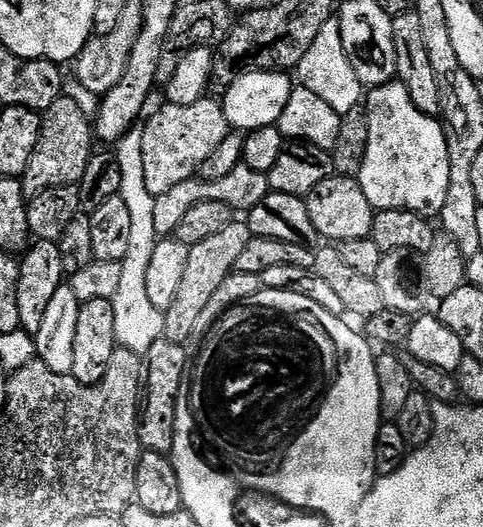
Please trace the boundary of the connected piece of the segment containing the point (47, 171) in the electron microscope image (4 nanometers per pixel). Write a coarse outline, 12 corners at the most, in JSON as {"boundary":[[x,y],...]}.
{"boundary":[[66,94],[42,113],[28,198],[78,185],[93,124]]}

